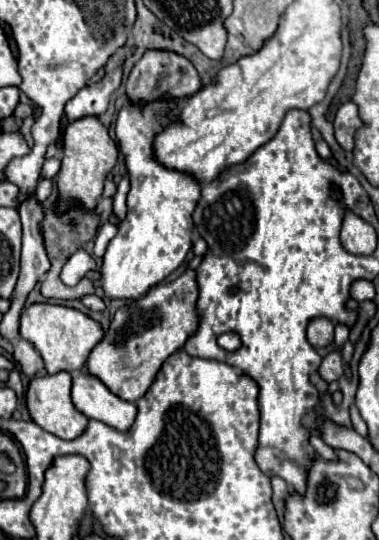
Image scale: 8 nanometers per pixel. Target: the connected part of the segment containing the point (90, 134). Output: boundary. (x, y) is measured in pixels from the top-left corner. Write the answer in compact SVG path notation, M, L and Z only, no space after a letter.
M88 115L88 117L76 119L66 125L64 137L62 137L62 149L64 149L62 167L60 167L60 173L56 179L56 187L58 187L58 195L60 195L58 211L62 211L66 207L66 201L70 197L76 197L86 209L94 209L98 197L102 195L104 179L118 159L116 143L110 139L108 129L100 123L100 119L94 115Z

